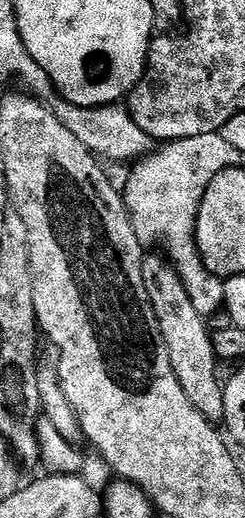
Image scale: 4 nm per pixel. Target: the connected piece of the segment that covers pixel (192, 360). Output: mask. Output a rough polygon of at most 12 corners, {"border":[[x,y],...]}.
{"border":[[163,254],[142,281],[178,385],[223,420],[224,383],[209,320]]}

